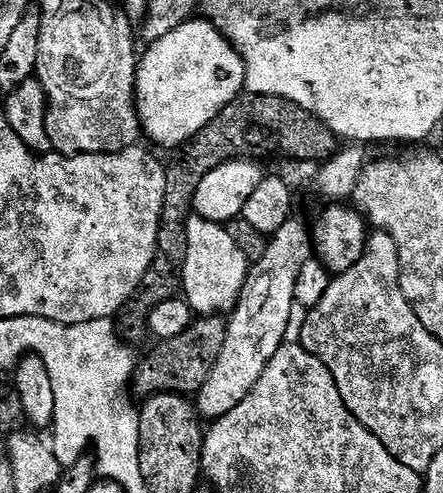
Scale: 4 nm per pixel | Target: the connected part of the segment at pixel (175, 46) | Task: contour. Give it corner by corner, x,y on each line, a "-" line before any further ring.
205,19
184,22
159,41
149,42
148,48
146,54
138,57
138,71
134,74
138,123
145,136
147,133
156,144
174,151
208,127
243,92
246,72
242,56

